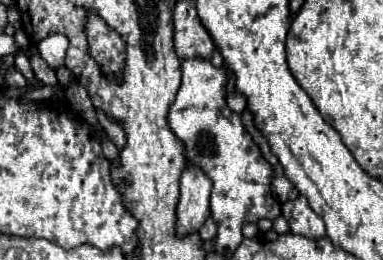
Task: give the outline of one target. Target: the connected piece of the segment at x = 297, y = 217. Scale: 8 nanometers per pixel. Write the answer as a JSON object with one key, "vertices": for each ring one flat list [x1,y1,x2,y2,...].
{"vertices":[[299,196,299,198,283,204,283,218,289,222,293,234,301,234,307,238,325,236,325,224,323,224,321,216,311,210,305,196]]}

